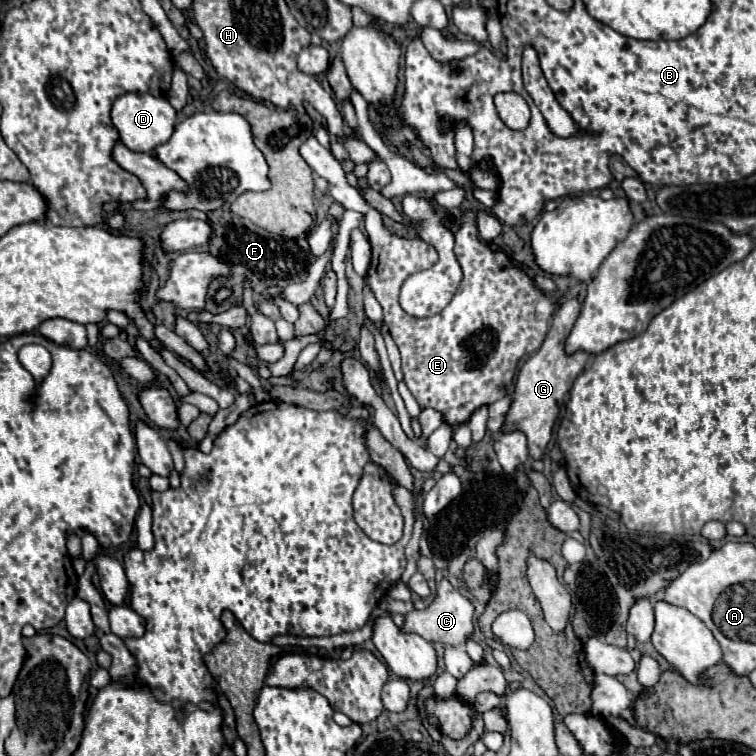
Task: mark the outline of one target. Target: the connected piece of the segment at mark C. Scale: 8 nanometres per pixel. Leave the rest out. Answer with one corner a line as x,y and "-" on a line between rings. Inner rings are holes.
443,578
437,584
437,596
431,602
431,606
425,608
425,610
413,610
413,612
409,612
405,616
403,630
419,634
419,636
423,636
429,642
443,642
447,646
463,646
473,636
473,616
475,616
473,604
465,596
461,596
449,584
449,580

